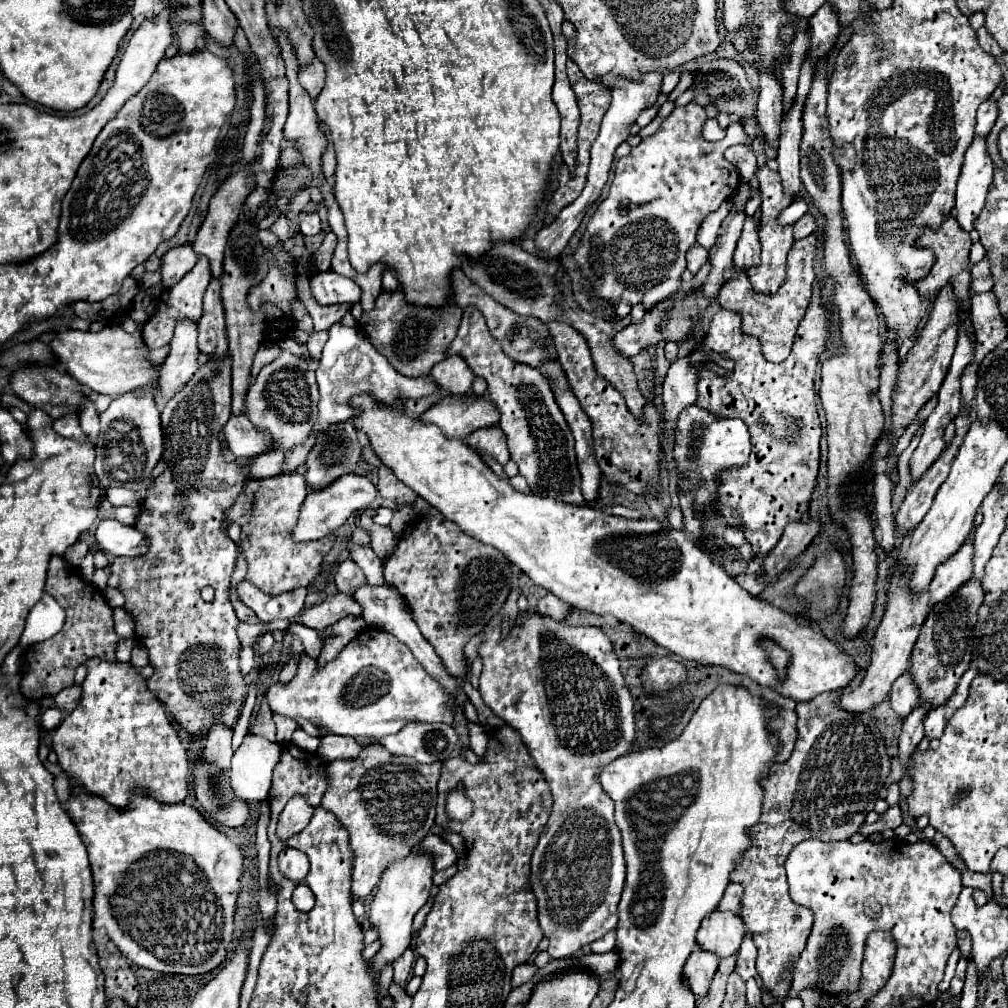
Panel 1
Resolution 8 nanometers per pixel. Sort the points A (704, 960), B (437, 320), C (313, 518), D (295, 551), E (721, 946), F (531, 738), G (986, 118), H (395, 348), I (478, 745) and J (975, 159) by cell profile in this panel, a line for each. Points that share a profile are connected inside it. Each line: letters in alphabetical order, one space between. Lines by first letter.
A
B H
C
D
E
F
G
I
J

